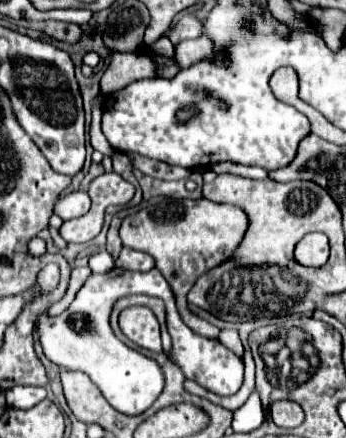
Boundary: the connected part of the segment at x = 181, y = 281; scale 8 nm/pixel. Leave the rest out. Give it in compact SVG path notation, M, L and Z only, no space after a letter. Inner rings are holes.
M181 199L181 201L159 201L149 203L147 207L139 209L137 213L131 213L123 219L119 235L123 241L123 247L143 251L153 257L155 267L163 271L165 281L171 285L179 315L183 323L193 329L199 335L205 337L217 337L219 329L205 319L199 319L187 309L187 291L193 287L197 277L201 277L205 271L221 265L227 261L231 251L241 241L243 233L247 231L247 215L237 209L235 205L219 205L209 199ZM183 257L187 257L187 265L183 263Z

